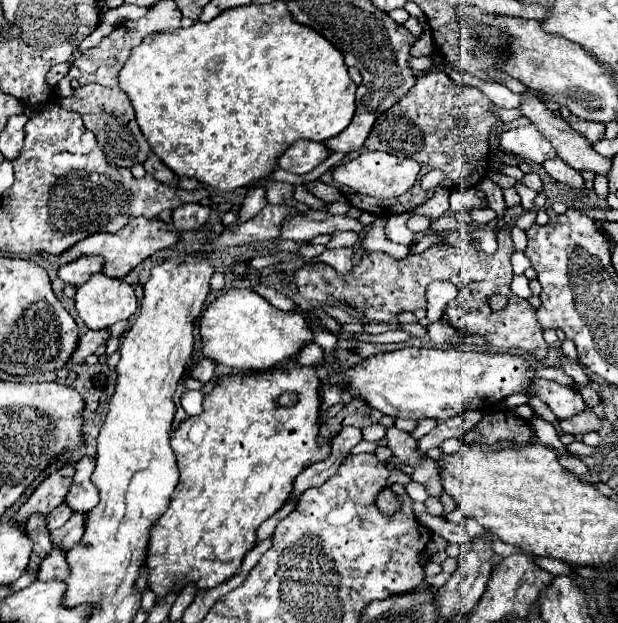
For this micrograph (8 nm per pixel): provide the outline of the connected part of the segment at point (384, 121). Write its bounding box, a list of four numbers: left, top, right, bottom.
[363,68,499,192]

